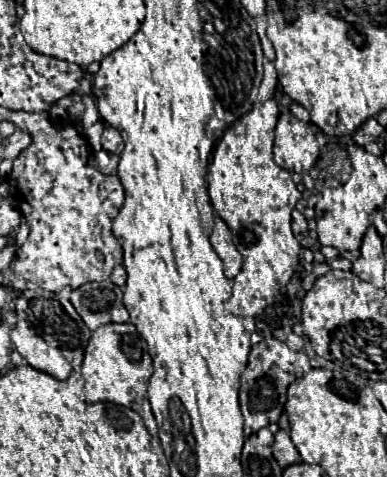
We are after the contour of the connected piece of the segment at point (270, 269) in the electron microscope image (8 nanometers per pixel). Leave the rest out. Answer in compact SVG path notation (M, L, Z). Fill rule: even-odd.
M272 100L242 116L240 122L228 127L216 146L212 164L206 175L209 198L228 224L232 242L244 258L244 266L234 278L226 312L238 316L246 331L255 330L256 320L275 301L277 293L285 293L286 285L295 273L302 247L292 234L292 210L302 193L292 182L290 172L278 168L272 160L274 130L279 108Z

